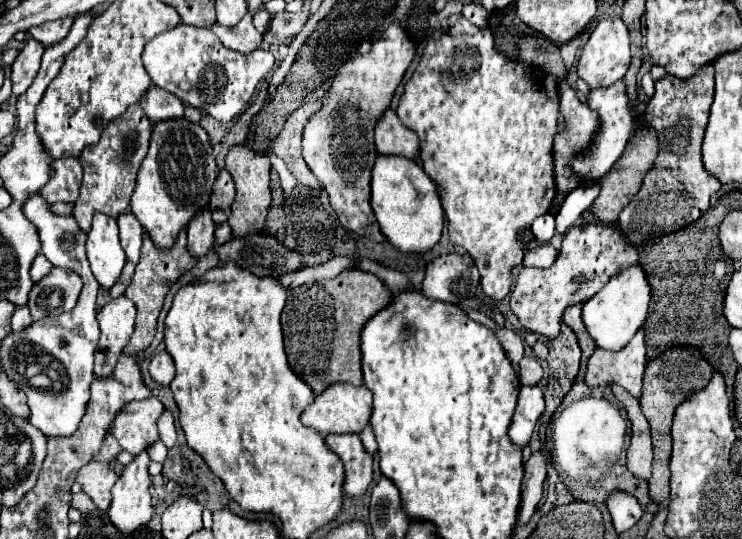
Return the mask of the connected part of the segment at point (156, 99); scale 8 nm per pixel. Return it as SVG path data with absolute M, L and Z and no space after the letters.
M150 86L148 94L140 100L140 106L148 114L148 118L152 118L152 124L184 116L184 102L156 86Z

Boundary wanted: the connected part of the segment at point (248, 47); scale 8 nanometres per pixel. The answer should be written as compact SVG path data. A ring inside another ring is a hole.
M246 14L234 28L224 28L220 24L212 26L212 32L222 40L222 44L240 54L250 54L262 44L262 34L252 24L252 14Z

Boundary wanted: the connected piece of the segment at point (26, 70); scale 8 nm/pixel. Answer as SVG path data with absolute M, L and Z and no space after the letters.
M28 40L24 44L24 48L20 50L20 54L16 56L16 60L12 64L12 92L14 92L14 96L20 96L30 88L32 80L38 74L42 54L44 54L44 50L40 50L40 42Z

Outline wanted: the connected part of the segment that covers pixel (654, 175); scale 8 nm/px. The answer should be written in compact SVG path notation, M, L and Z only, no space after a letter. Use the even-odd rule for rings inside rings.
M712 64L698 70L688 80L666 76L664 80L656 82L656 94L646 104L642 118L648 128L656 130L660 150L652 168L642 180L642 188L618 218L620 232L634 246L642 244L648 238L672 234L692 224L710 208L712 194L720 190L720 182L716 182L716 178L712 178L704 170L700 154L712 102L714 102Z

